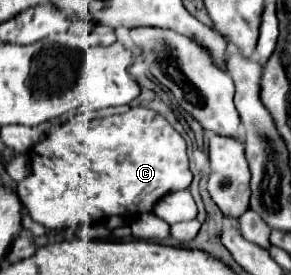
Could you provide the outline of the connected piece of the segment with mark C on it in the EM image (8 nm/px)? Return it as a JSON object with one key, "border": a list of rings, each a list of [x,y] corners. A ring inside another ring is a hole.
{"border":[[[131,108],[127,114],[97,118],[91,122],[71,118],[53,128],[51,134],[31,150],[31,164],[33,172],[17,184],[17,190],[31,220],[51,230],[79,226],[87,218],[96,221],[105,216],[151,212],[157,200],[171,190],[189,188],[193,180],[183,136],[161,114],[149,108]]]}

